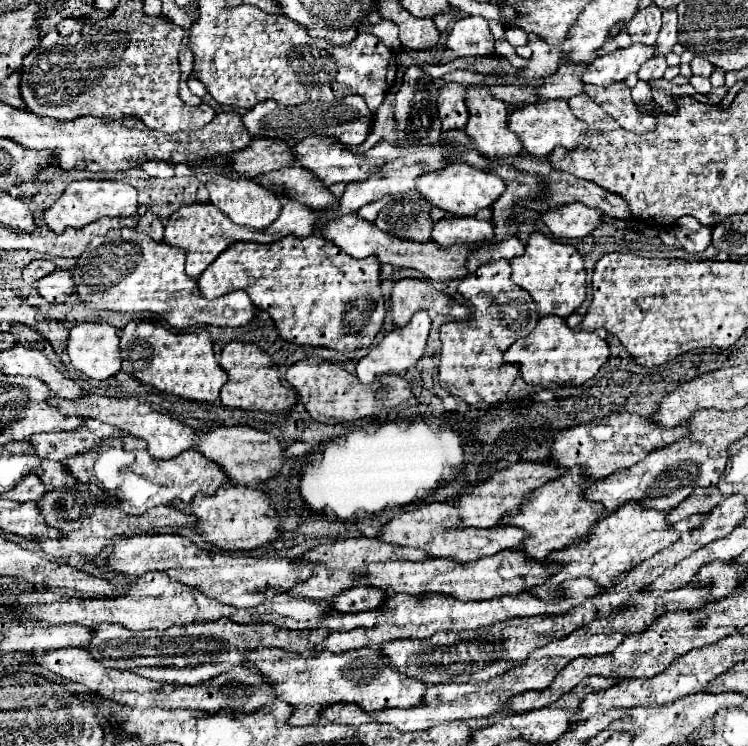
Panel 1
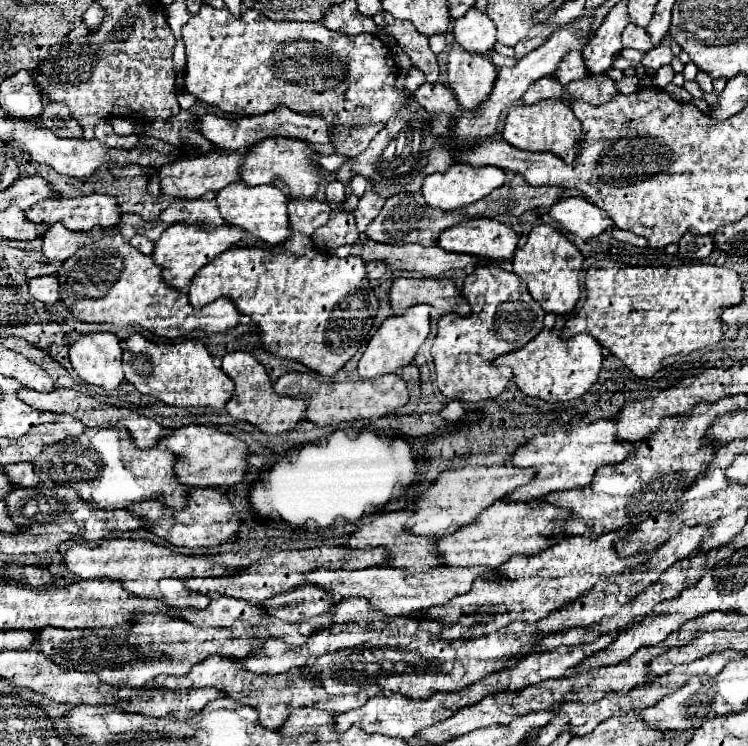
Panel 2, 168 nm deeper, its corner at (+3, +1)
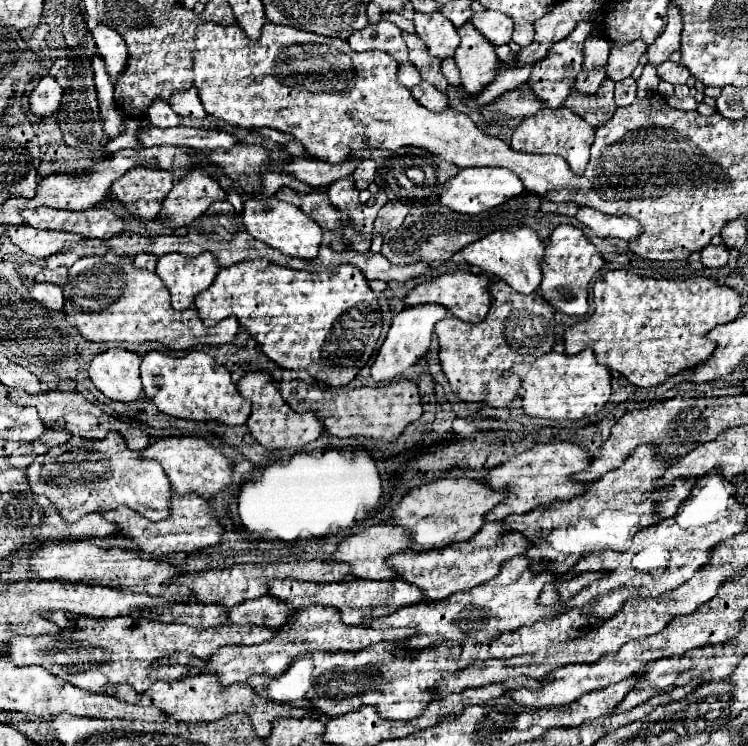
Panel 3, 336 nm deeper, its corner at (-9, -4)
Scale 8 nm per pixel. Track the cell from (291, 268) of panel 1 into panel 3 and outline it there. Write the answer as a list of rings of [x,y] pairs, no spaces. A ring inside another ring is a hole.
[[[266,258],[240,262],[220,268],[212,286],[196,298],[194,306],[206,326],[214,326],[226,316],[236,316],[272,362],[276,362],[280,368],[306,370],[314,380],[320,380],[332,388],[346,386],[358,374],[358,370],[372,356],[382,330],[382,314],[376,294],[368,286],[362,270],[352,264],[340,264],[336,270],[310,274],[278,266]]]

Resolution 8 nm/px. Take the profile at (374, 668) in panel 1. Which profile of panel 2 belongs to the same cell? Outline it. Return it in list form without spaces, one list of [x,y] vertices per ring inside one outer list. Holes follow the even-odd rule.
[[[210,655],[206,661],[194,665],[192,671],[188,675],[184,675],[184,677],[156,675],[150,689],[172,689],[172,691],[176,691],[176,689],[192,689],[192,687],[220,689],[220,691],[226,693],[226,697],[232,697],[232,699],[240,701],[242,705],[254,707],[258,711],[260,725],[268,727],[268,729],[278,729],[288,719],[288,715],[298,707],[316,707],[316,709],[324,709],[328,713],[344,713],[346,709],[364,705],[372,695],[382,693],[380,687],[366,685],[360,695],[332,697],[316,681],[306,677],[306,673],[302,669],[290,669],[288,673],[280,673],[280,675],[256,675],[256,673],[250,673],[250,671],[242,669],[238,661],[240,659],[228,659],[228,657],[220,657],[220,655]]]

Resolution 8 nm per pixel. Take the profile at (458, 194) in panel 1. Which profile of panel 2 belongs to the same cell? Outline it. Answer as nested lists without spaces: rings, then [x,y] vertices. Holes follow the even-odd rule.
[[[454,163],[452,167],[446,169],[446,173],[428,175],[422,185],[422,195],[430,207],[436,207],[442,211],[452,211],[452,209],[460,209],[470,203],[476,203],[478,199],[486,197],[496,187],[504,185],[504,181],[506,181],[506,173],[502,169],[472,167],[472,165],[464,165],[464,163]]]

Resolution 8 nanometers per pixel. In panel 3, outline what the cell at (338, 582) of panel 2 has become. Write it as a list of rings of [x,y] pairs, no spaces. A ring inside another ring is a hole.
[[[354,578],[348,582],[332,582],[332,584],[318,584],[318,582],[302,582],[302,580],[272,580],[268,582],[270,594],[288,602],[292,608],[302,608],[310,604],[320,604],[320,606],[332,606],[340,610],[342,622],[344,624],[366,624],[366,620],[374,620],[380,616],[388,616],[396,612],[402,606],[408,604],[418,604],[424,602],[424,592],[406,582],[406,580],[392,580],[392,582],[376,582],[376,580],[364,580],[364,578]]]

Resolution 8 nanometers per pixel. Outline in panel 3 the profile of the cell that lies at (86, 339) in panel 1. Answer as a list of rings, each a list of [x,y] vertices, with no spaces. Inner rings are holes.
[[[122,348],[100,352],[90,362],[90,380],[110,400],[138,400],[142,396],[142,382],[138,372],[140,360],[140,354]]]

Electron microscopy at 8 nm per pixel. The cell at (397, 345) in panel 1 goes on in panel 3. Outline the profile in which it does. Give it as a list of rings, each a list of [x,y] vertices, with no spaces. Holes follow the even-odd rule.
[[[422,304],[422,306],[410,306],[404,308],[400,314],[394,316],[392,326],[388,330],[388,336],[384,344],[378,350],[378,356],[372,364],[372,378],[376,382],[390,382],[396,376],[400,376],[404,370],[414,366],[430,348],[432,332],[438,320],[442,320],[448,314],[448,310],[440,304]]]

